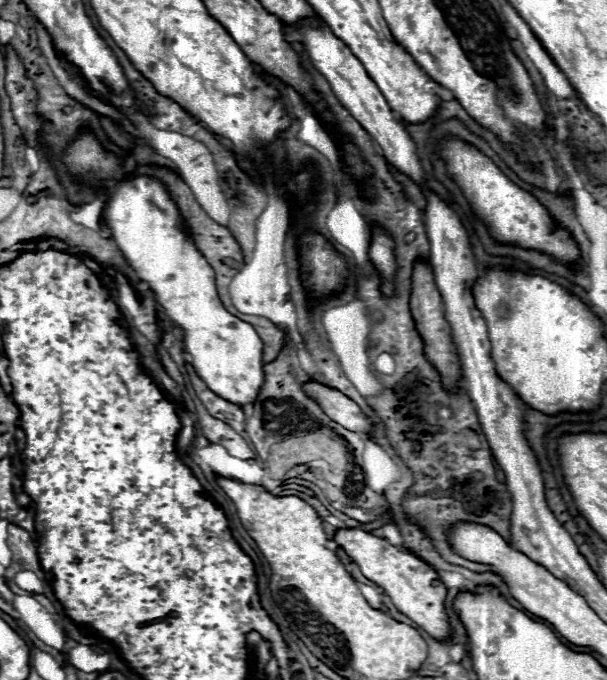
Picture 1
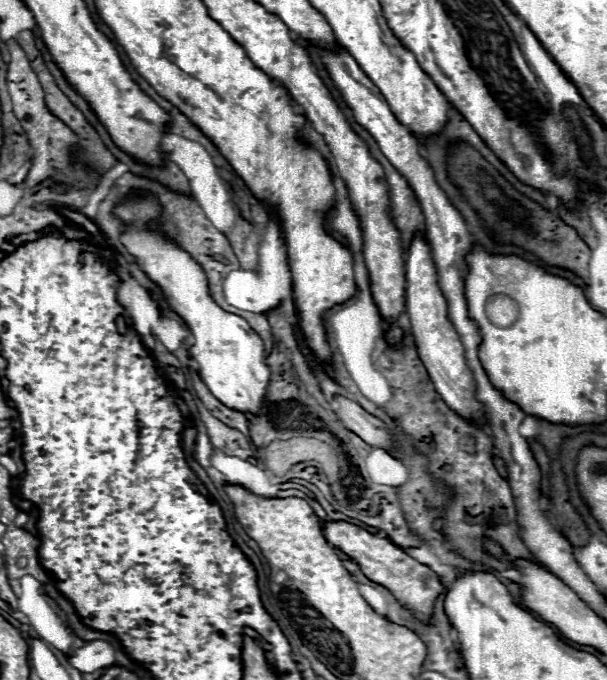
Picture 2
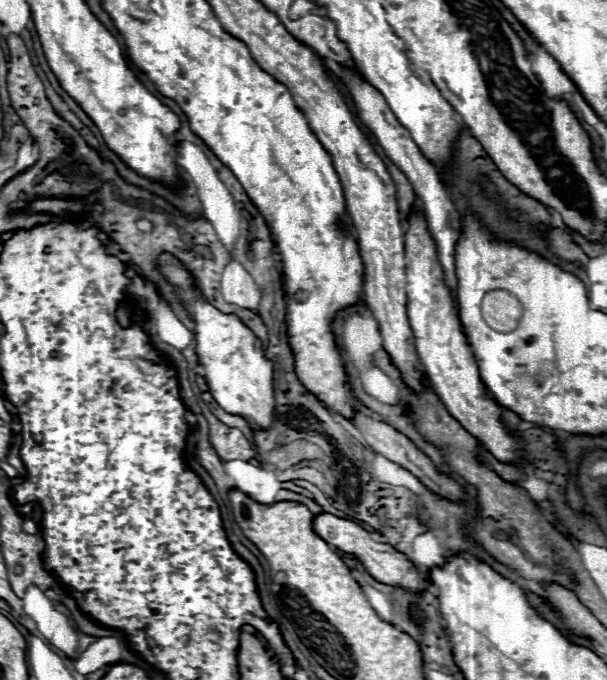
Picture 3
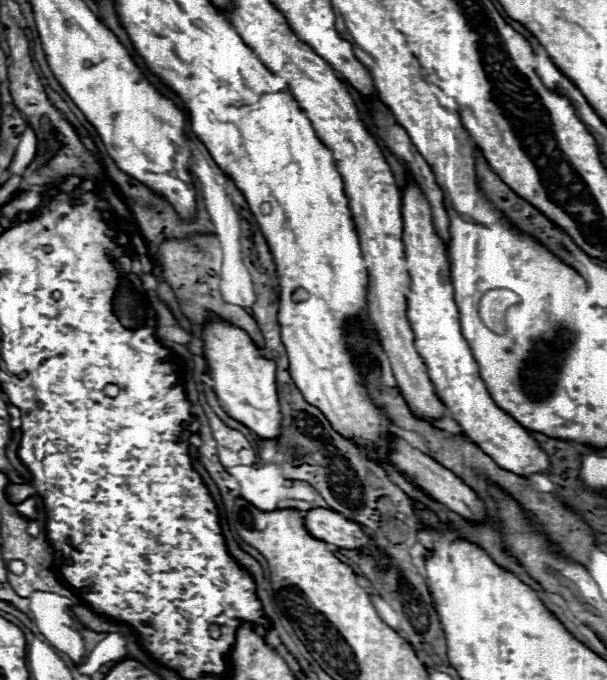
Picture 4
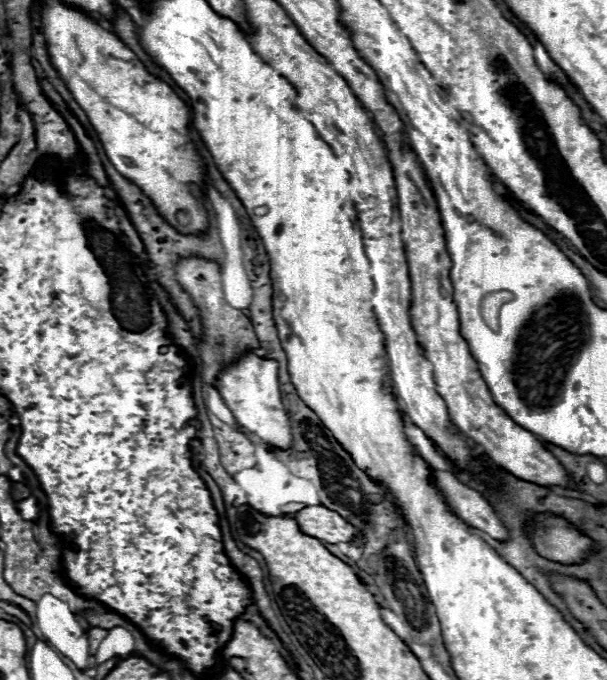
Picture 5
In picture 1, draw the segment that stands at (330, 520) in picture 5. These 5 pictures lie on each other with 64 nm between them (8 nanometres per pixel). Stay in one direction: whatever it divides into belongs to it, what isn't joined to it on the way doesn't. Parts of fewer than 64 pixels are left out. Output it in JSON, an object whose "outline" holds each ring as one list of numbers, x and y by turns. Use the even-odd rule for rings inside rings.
{"outline":[[340,528,334,534,334,542,360,566,362,574,384,588,392,598,396,608,406,614,410,620,420,624,430,636,444,638,448,636,448,616,444,612,446,586,436,574,436,570,424,560,412,556,410,552,400,552,384,538,376,538,360,528]]}

